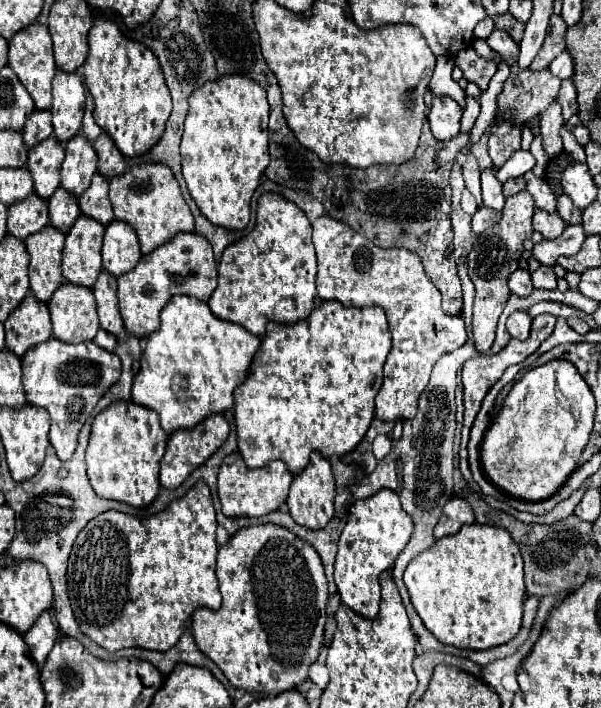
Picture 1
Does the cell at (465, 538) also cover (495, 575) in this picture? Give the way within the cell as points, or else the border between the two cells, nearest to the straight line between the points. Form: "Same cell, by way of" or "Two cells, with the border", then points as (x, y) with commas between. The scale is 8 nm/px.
Same cell, by way of (487, 570)

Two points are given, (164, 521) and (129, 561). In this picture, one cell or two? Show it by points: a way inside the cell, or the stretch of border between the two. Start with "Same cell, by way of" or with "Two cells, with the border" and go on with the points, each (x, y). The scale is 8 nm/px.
Same cell, by way of (160, 537), (148, 551)

